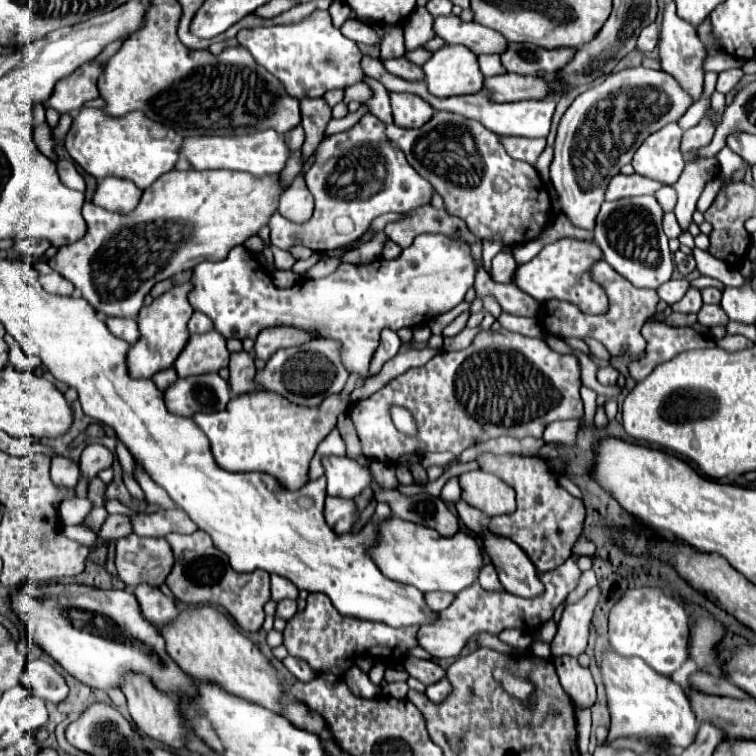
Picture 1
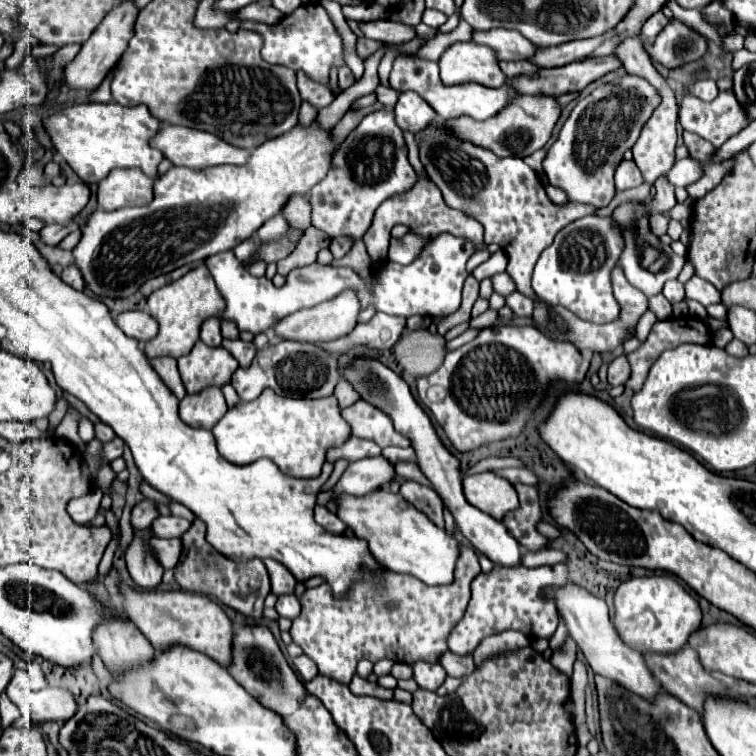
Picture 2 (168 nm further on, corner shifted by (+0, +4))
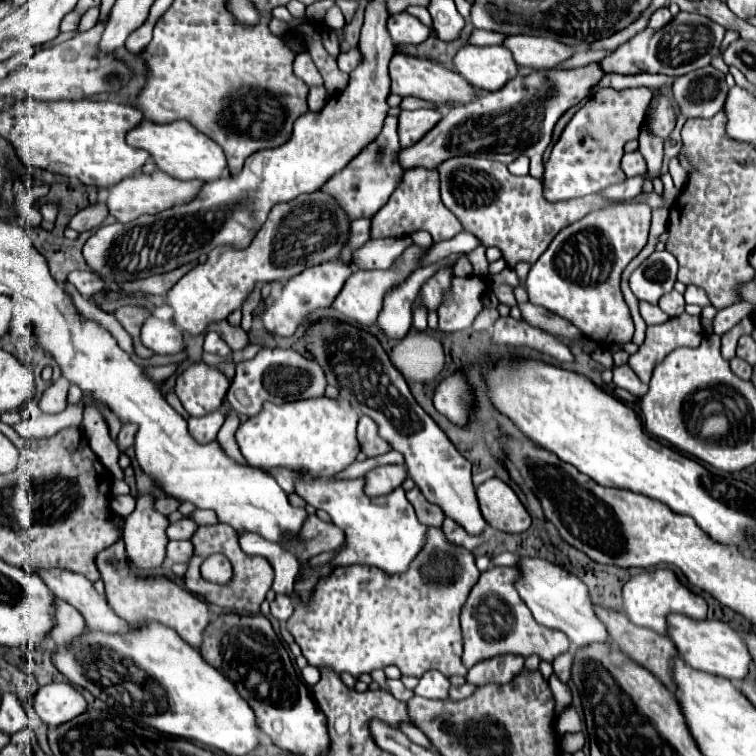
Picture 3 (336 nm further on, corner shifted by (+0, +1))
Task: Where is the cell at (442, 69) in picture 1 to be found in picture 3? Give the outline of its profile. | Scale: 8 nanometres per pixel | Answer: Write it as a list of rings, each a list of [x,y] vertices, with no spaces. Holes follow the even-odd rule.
[[[466,45],[456,53],[452,65],[468,83],[484,91],[498,91],[506,81],[518,75],[518,65],[502,45]]]

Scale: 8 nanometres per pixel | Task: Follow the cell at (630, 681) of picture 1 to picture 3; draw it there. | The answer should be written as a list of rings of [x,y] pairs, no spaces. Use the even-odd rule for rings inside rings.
[[[522,559],[518,569],[520,569],[518,593],[538,623],[550,629],[564,631],[578,649],[594,645],[594,643],[602,643],[602,645],[612,643],[606,625],[598,619],[594,611],[588,587],[576,575],[568,573],[566,569],[546,559]]]

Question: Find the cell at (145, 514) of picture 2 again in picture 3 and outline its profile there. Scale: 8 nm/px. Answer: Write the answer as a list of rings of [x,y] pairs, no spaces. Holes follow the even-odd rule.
[[[160,497],[154,501],[154,509],[160,511],[162,515],[170,515],[172,511],[178,509],[178,501],[174,501],[172,497]]]

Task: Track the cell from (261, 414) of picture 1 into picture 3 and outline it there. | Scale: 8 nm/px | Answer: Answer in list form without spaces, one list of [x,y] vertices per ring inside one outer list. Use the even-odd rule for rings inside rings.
[[[308,399],[308,401],[294,401],[294,403],[264,403],[262,411],[254,417],[248,417],[236,431],[236,443],[246,465],[270,471],[274,467],[286,467],[298,473],[312,475],[316,479],[332,479],[336,473],[344,471],[350,463],[354,463],[360,447],[356,441],[356,423],[358,413],[344,401],[344,399]]]

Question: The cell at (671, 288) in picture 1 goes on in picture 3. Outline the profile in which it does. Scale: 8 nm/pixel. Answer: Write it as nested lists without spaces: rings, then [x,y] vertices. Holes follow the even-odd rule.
[[[670,291],[670,293],[662,295],[662,299],[660,299],[658,305],[660,305],[660,309],[662,309],[664,313],[668,313],[670,317],[682,315],[682,313],[684,313],[684,307],[686,307],[684,297],[682,297],[678,291]]]

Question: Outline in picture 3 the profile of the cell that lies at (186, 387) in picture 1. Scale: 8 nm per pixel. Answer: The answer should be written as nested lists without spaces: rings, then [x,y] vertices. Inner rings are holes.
[[[212,411],[202,417],[188,417],[188,431],[196,441],[210,443],[216,439],[222,423],[224,423],[224,415],[220,411]]]

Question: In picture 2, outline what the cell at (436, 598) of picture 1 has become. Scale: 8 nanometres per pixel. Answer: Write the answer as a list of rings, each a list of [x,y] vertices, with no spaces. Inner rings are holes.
[[[460,546],[454,570],[454,582],[444,586],[428,586],[422,584],[422,580],[414,580],[414,576],[402,576],[390,570],[382,570],[378,576],[366,572],[366,576],[350,588],[350,596],[342,596],[342,600],[330,592],[330,584],[308,588],[298,598],[302,612],[292,620],[292,640],[318,664],[320,674],[332,676],[342,684],[352,680],[356,664],[362,658],[370,662],[390,658],[410,666],[418,660],[438,662],[448,650],[448,632],[466,612],[470,582],[480,574],[476,552],[468,546]]]

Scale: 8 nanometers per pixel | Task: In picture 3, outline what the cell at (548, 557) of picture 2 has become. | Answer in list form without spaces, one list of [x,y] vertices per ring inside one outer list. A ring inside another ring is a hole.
[[[506,552],[494,557],[492,561],[497,566],[517,567],[519,563],[519,556]]]

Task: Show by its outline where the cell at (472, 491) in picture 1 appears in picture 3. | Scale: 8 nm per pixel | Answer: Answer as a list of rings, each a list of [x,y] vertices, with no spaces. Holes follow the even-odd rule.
[[[498,477],[476,487],[480,511],[490,527],[506,533],[522,533],[531,526],[532,518],[516,493]]]

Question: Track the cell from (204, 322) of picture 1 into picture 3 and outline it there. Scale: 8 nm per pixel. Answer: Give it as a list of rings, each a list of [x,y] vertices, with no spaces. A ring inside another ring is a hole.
[[[208,331],[206,333],[206,341],[204,341],[204,351],[206,353],[216,353],[220,357],[226,357],[230,355],[230,347],[226,347],[226,343],[216,335],[216,331]]]

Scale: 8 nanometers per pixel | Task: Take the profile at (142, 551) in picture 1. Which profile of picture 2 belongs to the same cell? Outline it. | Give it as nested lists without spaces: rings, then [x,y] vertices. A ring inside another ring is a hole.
[[[152,538],[150,544],[152,544],[152,550],[154,550],[158,562],[164,568],[174,568],[176,566],[176,562],[180,558],[180,552],[182,552],[182,540],[180,538],[170,538],[170,540]]]

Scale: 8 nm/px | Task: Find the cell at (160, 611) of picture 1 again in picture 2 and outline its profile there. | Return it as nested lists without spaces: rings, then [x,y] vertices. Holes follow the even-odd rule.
[[[150,528],[134,530],[134,538],[126,550],[128,572],[130,572],[132,580],[144,590],[156,588],[162,582],[162,572],[164,572],[164,568],[158,564],[158,560],[154,560],[154,556],[150,556],[150,548],[146,548],[146,540],[150,540],[150,536],[154,536],[150,532]]]

